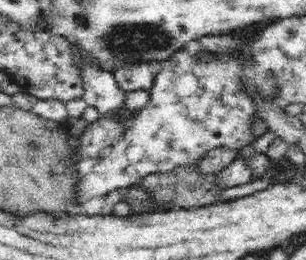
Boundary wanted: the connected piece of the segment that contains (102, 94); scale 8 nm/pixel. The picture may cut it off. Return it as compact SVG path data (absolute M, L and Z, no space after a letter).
M87 68L85 85L87 103L97 107L100 113L116 109L125 100L125 91L112 72Z

